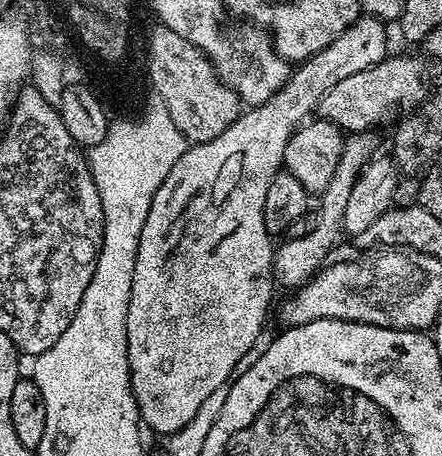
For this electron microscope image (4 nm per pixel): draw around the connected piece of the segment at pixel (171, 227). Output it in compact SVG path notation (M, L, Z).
M360 16L352 25L340 32L328 48L324 48L321 53L314 54L306 59L291 73L290 79L277 90L268 101L259 106L251 106L245 112L239 113L238 118L220 136L216 136L207 142L196 142L187 145L184 156L172 164L172 172L160 184L156 196L152 200L152 208L148 208L148 220L144 220L144 228L140 232L140 244L136 252L136 268L132 272L132 296L128 300L128 364L130 365L130 387L134 393L134 398L138 401L138 417L141 425L147 431L155 430L158 434L169 436L178 429L184 428L200 412L200 404L216 392L216 388L227 385L235 377L236 371L243 365L242 357L253 348L258 342L258 337L262 334L262 329L266 326L266 317L270 314L270 301L274 298L276 291L276 279L274 277L274 256L276 253L275 243L272 235L264 224L264 200L268 196L268 188L272 180L283 169L284 148L288 148L288 140L295 130L318 109L318 101L340 80L345 80L348 76L353 76L355 72L364 72L364 68L372 68L372 64L380 64L387 58L386 50L386 30L387 23L380 18L371 16Z

